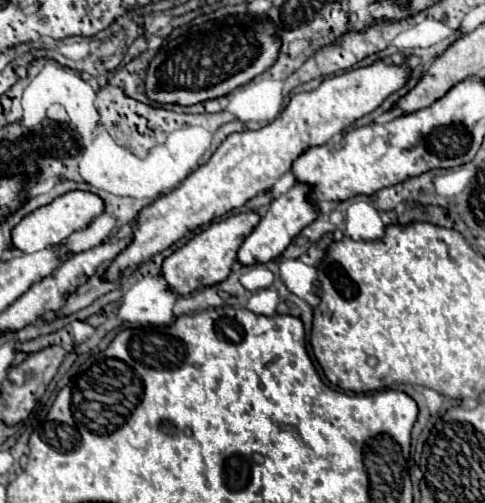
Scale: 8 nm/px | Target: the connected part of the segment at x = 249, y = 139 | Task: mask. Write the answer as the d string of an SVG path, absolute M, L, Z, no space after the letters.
M376 61L370 67L352 69L342 75L326 77L318 89L310 93L296 93L280 117L258 131L240 131L228 135L214 151L208 163L190 173L180 187L158 197L144 209L140 209L132 225L130 245L106 267L102 279L118 281L126 269L142 265L146 259L162 253L182 237L190 237L196 229L212 223L214 219L242 207L248 199L270 189L278 177L290 171L290 159L302 151L302 147L314 147L328 143L332 135L348 129L356 119L372 113L390 93L406 85L410 71L404 65L386 65Z

